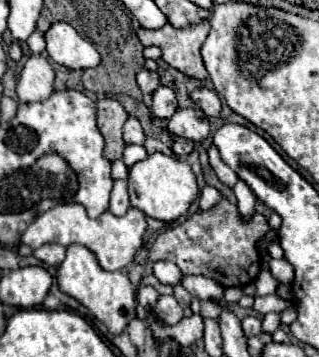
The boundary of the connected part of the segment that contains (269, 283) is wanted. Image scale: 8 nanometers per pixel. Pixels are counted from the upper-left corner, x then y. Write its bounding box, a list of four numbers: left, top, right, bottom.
[253,270,277,296]

